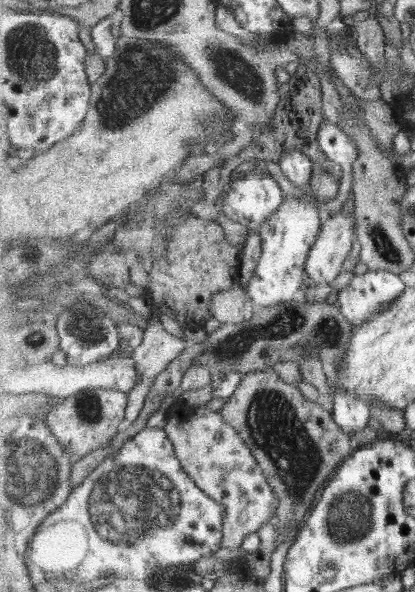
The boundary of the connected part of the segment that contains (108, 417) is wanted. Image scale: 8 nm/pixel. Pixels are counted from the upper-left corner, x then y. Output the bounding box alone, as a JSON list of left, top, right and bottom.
[45,388,127,461]

